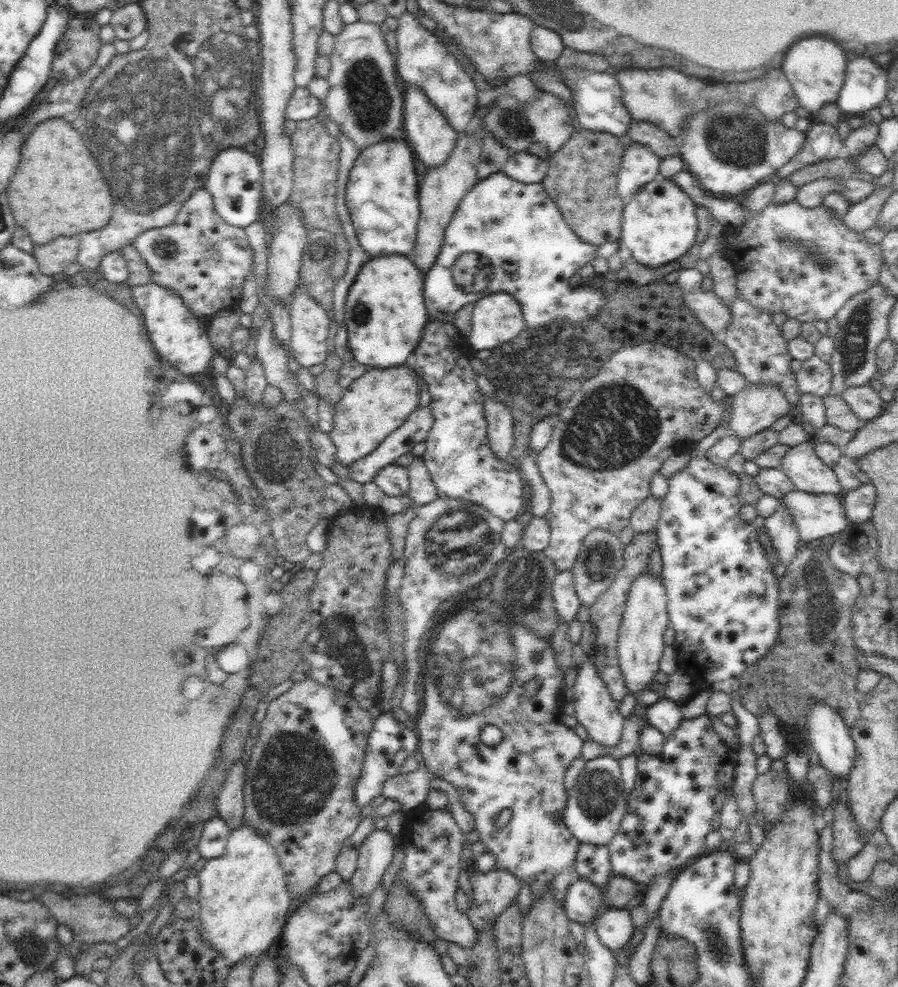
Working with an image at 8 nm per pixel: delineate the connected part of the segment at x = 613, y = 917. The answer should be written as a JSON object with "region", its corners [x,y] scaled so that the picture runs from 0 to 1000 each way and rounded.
{"region":[[[675,920],[663,933],[664,944],[668,952],[682,965],[696,960],[704,951],[707,942],[700,923],[688,920]]]}

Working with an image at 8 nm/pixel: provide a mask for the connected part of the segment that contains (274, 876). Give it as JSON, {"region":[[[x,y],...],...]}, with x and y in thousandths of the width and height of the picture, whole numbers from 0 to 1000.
{"region":[[[269,834],[258,840],[253,851],[252,861],[243,869],[232,870],[220,888],[224,918],[226,951],[243,965],[246,965],[257,979],[273,969],[291,971],[300,964],[305,952],[315,946],[320,936],[321,920],[325,910],[318,898],[316,882],[305,858],[282,837]]]}

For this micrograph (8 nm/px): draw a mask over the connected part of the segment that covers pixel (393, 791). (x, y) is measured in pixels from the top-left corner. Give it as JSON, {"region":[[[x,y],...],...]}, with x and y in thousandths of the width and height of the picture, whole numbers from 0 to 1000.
{"region":[[[468,774],[465,780],[455,784],[443,784],[428,792],[425,805],[441,811],[450,818],[451,824],[459,824],[472,816],[477,802],[481,800],[480,791],[486,786],[477,781],[477,776]]]}

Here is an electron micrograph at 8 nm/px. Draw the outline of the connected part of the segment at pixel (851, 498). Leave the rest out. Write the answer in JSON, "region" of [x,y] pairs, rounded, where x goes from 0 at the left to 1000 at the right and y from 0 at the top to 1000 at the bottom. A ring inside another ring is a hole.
{"region":[[[960,489],[953,496],[937,502],[942,523],[949,531],[959,531],[970,527],[977,504],[972,489]]]}

